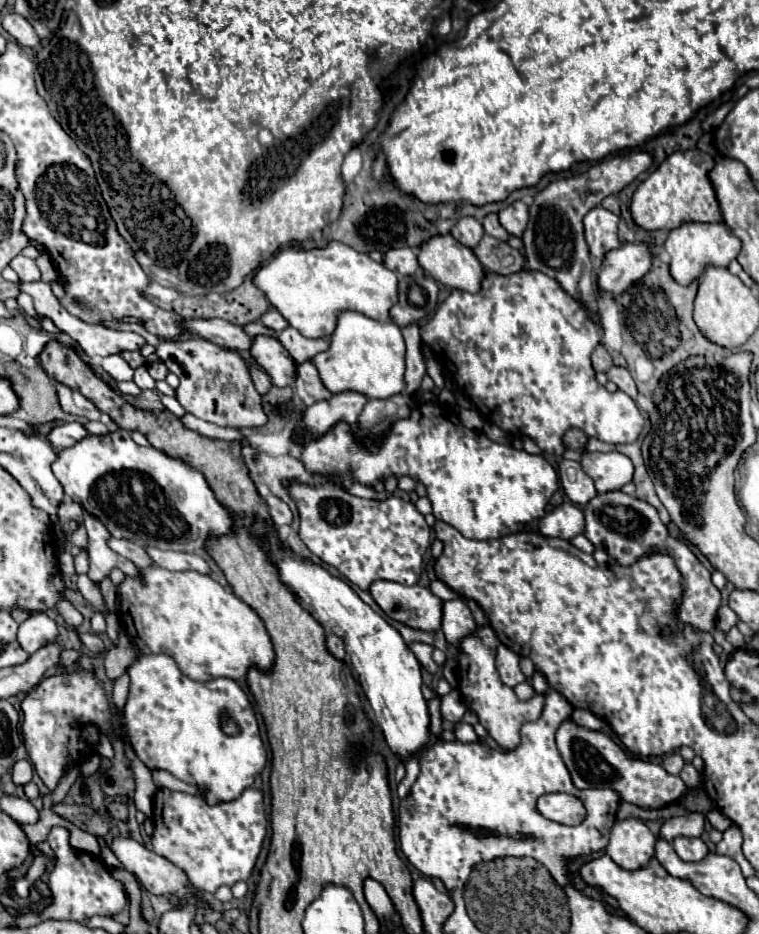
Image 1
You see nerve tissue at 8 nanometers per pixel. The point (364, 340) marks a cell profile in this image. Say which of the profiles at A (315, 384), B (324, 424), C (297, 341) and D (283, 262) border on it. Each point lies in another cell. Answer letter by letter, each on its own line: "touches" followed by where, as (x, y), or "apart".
A: touches (320, 377)
B: touches (352, 390)
C: touches (322, 351)
D: touches (358, 312)

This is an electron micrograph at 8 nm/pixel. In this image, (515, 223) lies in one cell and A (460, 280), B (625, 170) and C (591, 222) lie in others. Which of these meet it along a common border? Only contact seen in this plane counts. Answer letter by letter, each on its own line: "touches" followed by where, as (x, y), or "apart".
A: apart
B: touches (527, 220)
C: apart

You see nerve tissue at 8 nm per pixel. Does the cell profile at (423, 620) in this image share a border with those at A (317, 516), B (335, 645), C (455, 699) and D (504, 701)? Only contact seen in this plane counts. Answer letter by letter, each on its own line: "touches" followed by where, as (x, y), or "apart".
A: touches (393, 581)
B: apart
C: apart
D: apart

